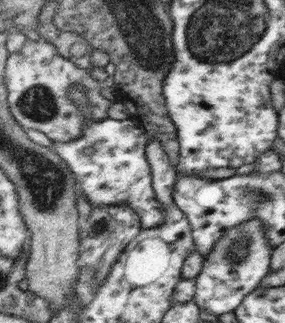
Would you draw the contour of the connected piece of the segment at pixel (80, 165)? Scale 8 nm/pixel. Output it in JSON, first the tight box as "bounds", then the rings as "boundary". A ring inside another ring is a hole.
{"bounds":[52,118,163,230],"boundary":[[[108,118],[104,121],[89,122],[85,127],[83,136],[70,142],[56,142],[52,149],[70,165],[76,176],[78,194],[83,194],[90,204],[114,205],[129,204],[139,216],[139,225],[142,230],[163,224],[163,210],[159,201],[155,199],[155,193],[151,186],[151,167],[146,159],[146,143],[148,138],[144,127],[140,127],[136,121],[113,120]]]}

